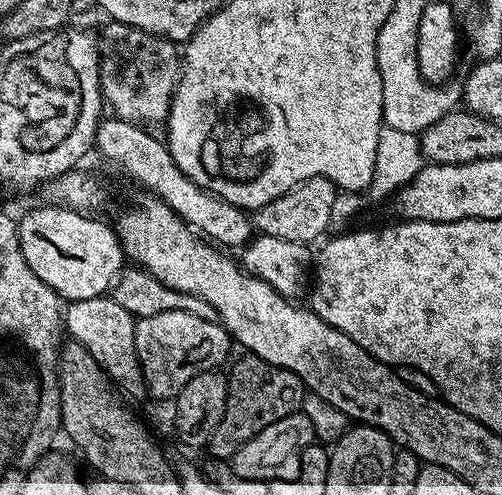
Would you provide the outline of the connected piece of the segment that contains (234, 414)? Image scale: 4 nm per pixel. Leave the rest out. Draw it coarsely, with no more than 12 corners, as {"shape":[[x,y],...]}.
{"shape":[[246,353],[228,371],[212,457],[302,409],[299,376]]}

